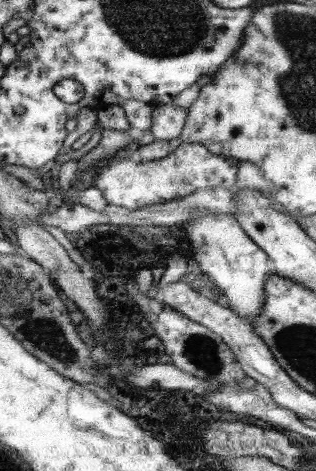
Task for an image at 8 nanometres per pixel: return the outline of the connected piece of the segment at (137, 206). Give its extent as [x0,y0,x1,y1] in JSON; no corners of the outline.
[94,143,238,210]

